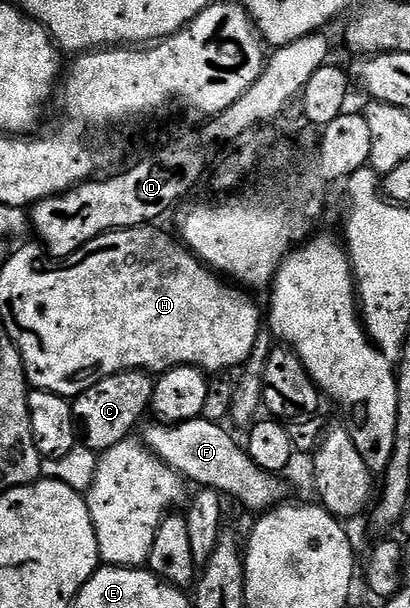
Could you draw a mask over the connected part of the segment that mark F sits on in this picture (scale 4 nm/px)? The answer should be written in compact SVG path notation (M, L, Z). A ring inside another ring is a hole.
M209 419L184 421L180 425L152 423L142 436L143 444L160 461L165 461L181 478L193 481L193 486L216 490L225 498L233 497L248 509L267 511L285 500L281 478L259 469L250 459L247 448L240 445L220 425Z

